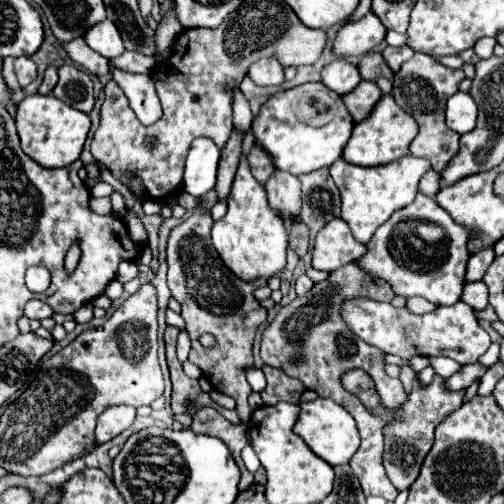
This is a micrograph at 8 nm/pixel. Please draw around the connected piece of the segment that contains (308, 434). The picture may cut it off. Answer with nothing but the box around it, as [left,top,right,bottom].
[293,398,359,466]

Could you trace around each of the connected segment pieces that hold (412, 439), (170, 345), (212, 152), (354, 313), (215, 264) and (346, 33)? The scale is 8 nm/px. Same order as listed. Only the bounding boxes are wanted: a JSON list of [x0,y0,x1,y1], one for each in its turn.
[[383,376,465,490],[163,326,217,416],[183,138,219,196],[343,300,491,364],[167,212,267,424],[333,12,387,58]]

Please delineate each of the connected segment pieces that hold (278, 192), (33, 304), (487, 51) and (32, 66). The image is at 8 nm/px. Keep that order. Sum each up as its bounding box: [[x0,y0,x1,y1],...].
[[265,168,301,220],[25,300,53,320],[473,38,497,58],[15,58,37,88]]

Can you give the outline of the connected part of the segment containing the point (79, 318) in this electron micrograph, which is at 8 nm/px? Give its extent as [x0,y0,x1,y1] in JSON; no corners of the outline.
[73,302,93,324]

